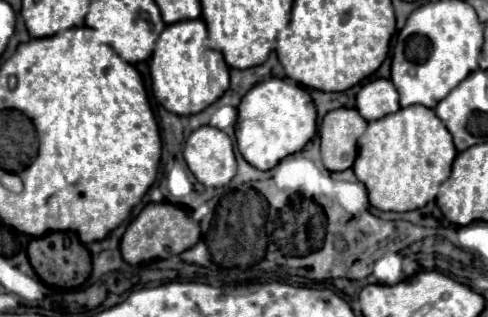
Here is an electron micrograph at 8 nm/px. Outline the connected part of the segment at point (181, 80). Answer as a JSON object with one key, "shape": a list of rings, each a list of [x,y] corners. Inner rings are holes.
{"shape":[[[202,19],[178,21],[168,25],[150,57],[152,93],[156,99],[176,115],[194,115],[212,105],[229,87],[230,68],[222,53],[208,47],[208,33]]]}

